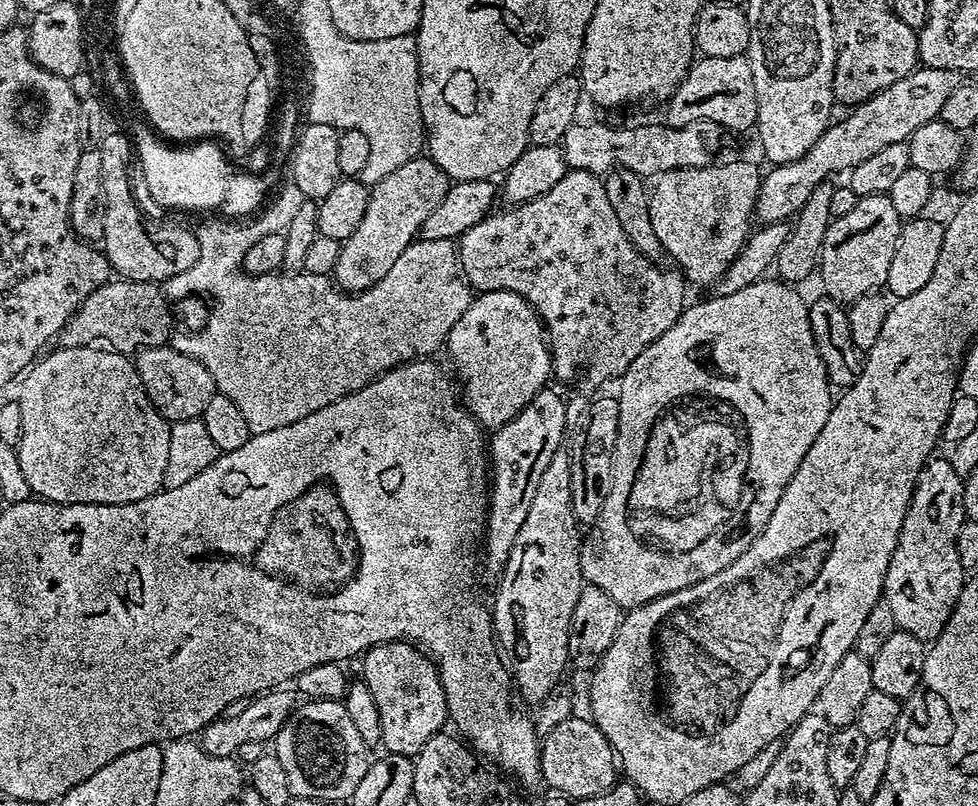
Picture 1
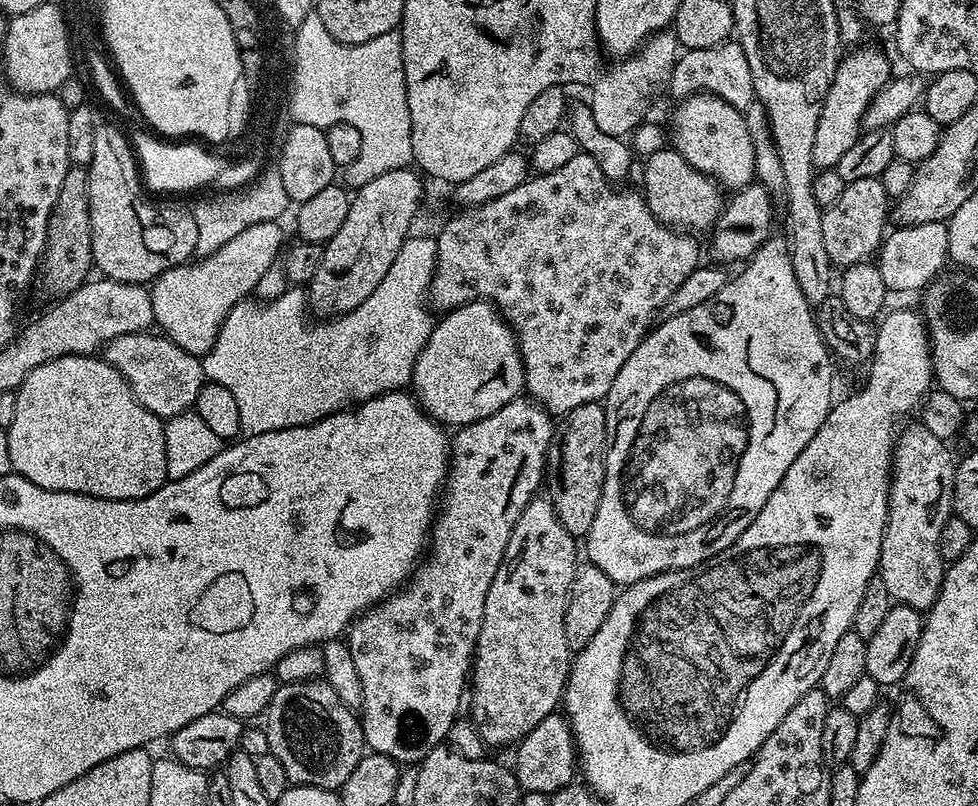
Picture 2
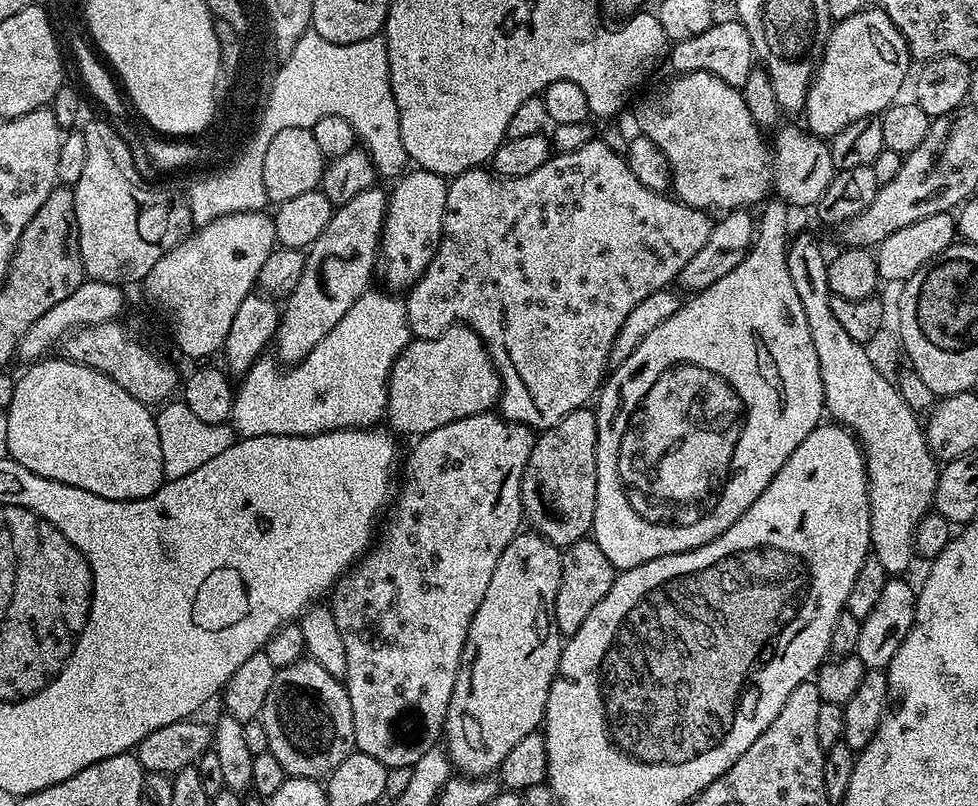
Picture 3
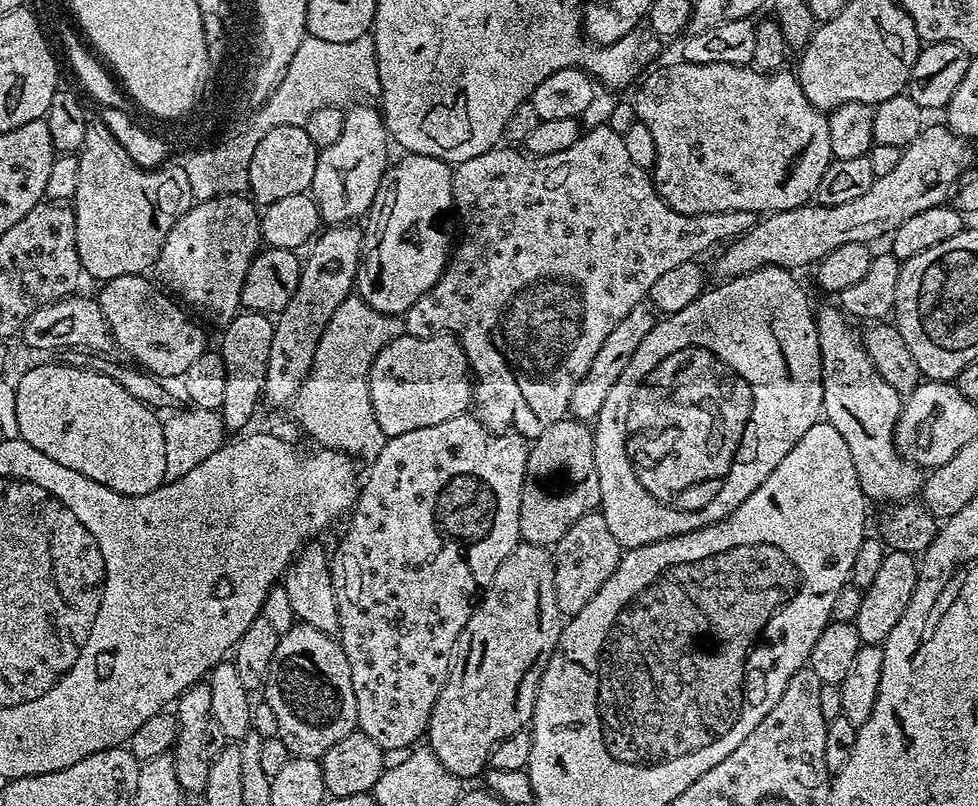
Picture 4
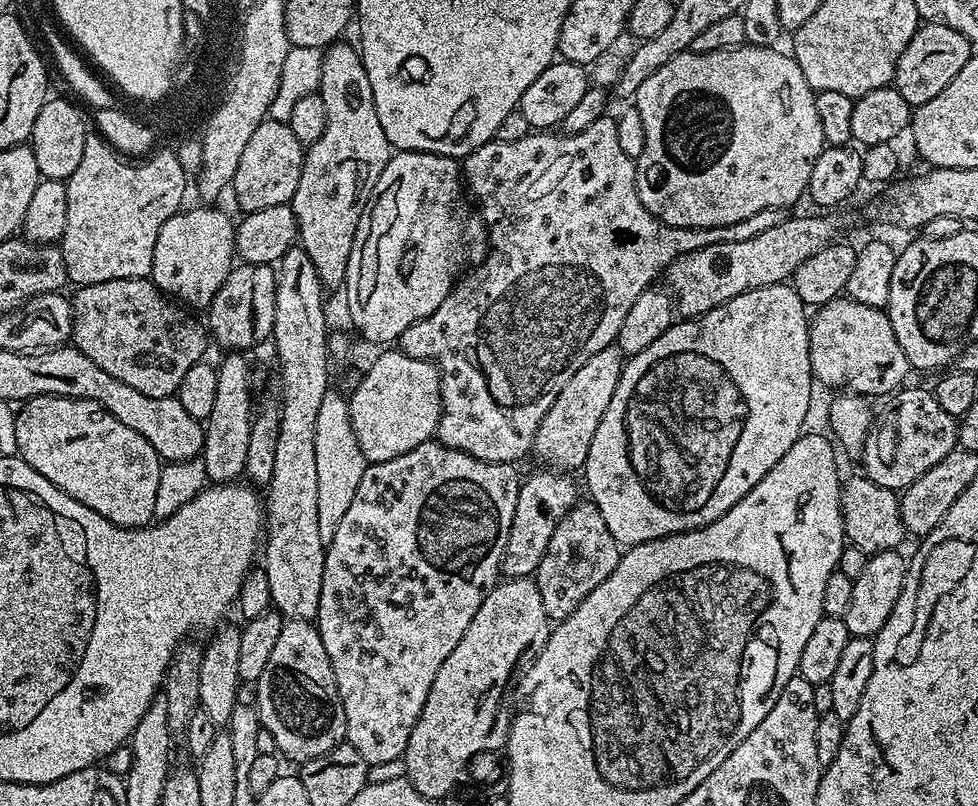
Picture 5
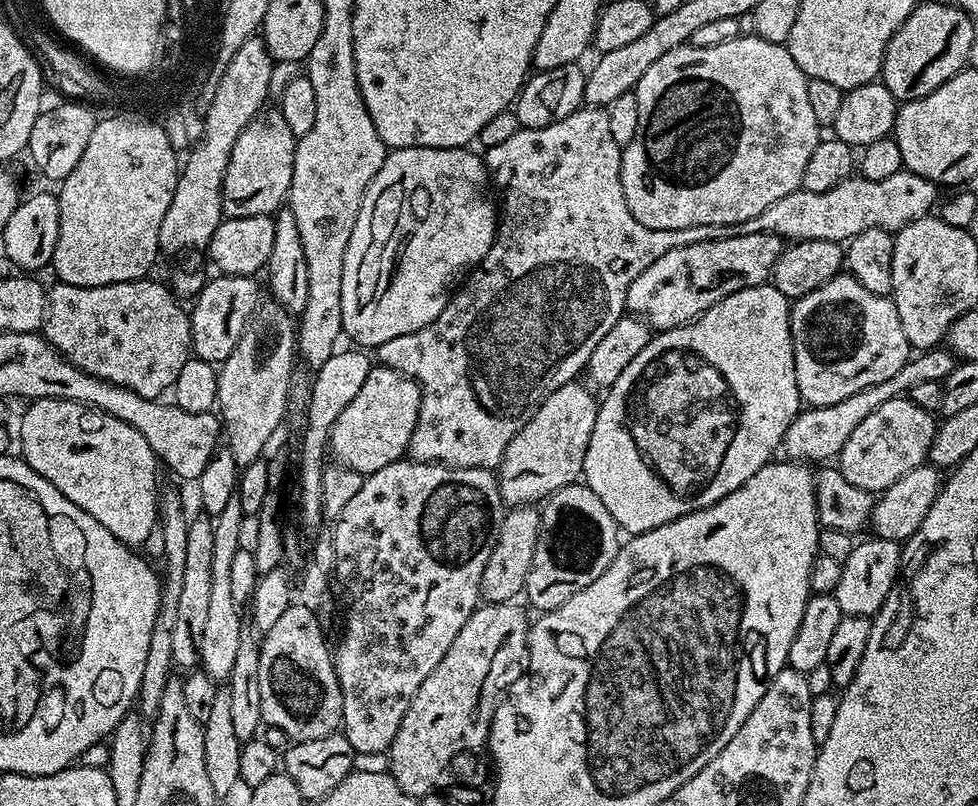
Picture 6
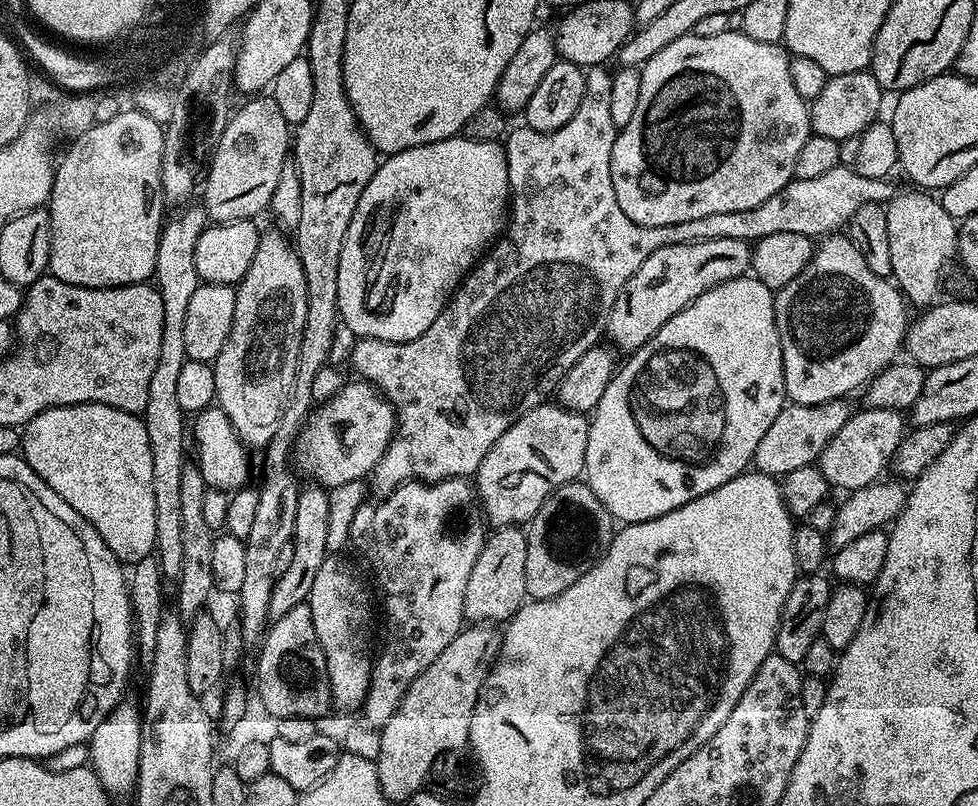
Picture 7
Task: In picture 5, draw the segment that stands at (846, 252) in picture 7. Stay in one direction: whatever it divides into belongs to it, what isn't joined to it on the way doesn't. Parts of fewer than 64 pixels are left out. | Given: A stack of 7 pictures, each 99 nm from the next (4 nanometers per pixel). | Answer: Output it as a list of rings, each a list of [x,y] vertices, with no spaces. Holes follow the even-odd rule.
[[[837,298],[819,305],[815,312],[808,325],[808,342],[812,374],[819,383],[821,380],[828,388],[847,390],[861,398],[888,398],[905,387],[910,365],[894,338],[887,311]]]

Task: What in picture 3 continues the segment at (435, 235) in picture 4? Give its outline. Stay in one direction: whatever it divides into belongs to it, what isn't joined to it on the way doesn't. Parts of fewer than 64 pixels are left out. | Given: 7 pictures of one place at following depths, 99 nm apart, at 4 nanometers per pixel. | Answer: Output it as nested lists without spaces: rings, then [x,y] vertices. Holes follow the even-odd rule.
[[[417,167],[415,170],[405,171],[395,181],[395,184],[396,189],[391,189],[388,200],[388,214],[384,218],[382,272],[384,268],[384,280],[389,284],[385,285],[389,289],[407,290],[420,279],[420,275],[426,271],[429,262],[438,250],[444,221],[448,180]]]

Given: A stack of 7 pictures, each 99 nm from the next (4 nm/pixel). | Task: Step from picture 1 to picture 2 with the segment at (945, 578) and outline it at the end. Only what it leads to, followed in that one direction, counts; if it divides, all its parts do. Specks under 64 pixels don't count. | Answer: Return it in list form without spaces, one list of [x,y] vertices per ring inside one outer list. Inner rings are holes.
[[[915,422],[905,432],[899,433],[892,449],[892,485],[888,488],[888,517],[882,534],[880,567],[878,575],[886,584],[891,599],[897,604],[905,604],[917,610],[927,610],[938,598],[944,581],[946,561],[940,557],[942,526],[952,515],[954,498],[954,478],[957,461],[952,460],[949,445],[938,439],[923,422]]]

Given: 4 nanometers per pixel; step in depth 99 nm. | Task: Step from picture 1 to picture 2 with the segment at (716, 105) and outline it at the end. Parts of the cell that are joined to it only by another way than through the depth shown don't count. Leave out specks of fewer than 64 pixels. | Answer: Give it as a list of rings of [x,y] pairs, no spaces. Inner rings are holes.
[[[725,42],[718,46],[706,46],[702,50],[693,48],[681,51],[676,58],[674,74],[668,83],[668,92],[676,95],[676,98],[694,96],[697,92],[709,92],[712,96],[717,96],[726,101],[727,104],[741,110],[749,108],[756,100],[754,90],[754,78],[750,74],[750,62],[746,62],[746,50],[738,42]]]

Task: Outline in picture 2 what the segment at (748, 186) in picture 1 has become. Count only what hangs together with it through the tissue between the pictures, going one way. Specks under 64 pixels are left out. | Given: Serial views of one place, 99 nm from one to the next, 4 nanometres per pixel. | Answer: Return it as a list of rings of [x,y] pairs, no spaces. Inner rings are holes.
[[[665,146],[662,150],[650,154],[643,164],[644,188],[642,187],[642,195],[648,204],[648,209],[654,214],[654,218],[658,218],[673,230],[683,230],[689,234],[700,234],[703,228],[708,230],[715,225],[726,203],[725,193],[715,180],[694,170],[694,166],[690,166],[690,162],[686,162],[686,158],[682,158],[682,154],[678,154],[676,149],[671,146]]]

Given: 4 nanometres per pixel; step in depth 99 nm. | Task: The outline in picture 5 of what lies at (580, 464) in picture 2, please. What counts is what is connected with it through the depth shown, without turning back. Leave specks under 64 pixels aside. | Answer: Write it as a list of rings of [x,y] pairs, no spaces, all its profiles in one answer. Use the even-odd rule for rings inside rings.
[[[556,470],[536,472],[525,484],[519,485],[518,502],[514,506],[514,522],[510,522],[510,538],[506,538],[506,550],[500,559],[500,570],[505,577],[523,580],[535,573],[546,546],[558,526],[558,522],[578,502],[576,488],[567,480],[567,475]]]

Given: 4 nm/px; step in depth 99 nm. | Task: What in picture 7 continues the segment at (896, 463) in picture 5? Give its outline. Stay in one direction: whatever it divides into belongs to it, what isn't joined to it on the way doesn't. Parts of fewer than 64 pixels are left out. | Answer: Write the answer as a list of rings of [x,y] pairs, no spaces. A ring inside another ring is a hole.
[[[861,408],[861,412],[853,411],[846,426],[834,434],[818,461],[819,470],[828,485],[833,489],[845,488],[843,491],[848,494],[877,483],[885,475],[883,472],[889,471],[892,459],[896,457],[906,435],[905,417],[901,413],[885,408]]]

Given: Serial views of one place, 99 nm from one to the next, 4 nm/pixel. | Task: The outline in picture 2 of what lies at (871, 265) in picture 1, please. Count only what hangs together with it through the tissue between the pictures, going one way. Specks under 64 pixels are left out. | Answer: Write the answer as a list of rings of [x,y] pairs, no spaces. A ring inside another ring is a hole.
[[[858,178],[845,184],[842,194],[838,194],[838,202],[827,205],[823,214],[822,239],[826,241],[826,254],[830,254],[837,269],[843,270],[871,261],[879,253],[890,224],[890,197],[878,178]]]

